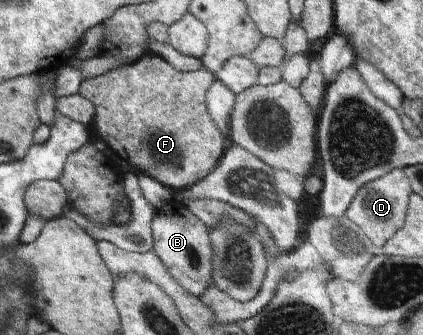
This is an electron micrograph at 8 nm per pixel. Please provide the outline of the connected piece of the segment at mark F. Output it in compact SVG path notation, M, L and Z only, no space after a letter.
M148 53L129 65L119 66L96 78L85 78L80 83L79 93L95 106L95 116L90 127L95 141L101 138L119 158L128 161L133 168L157 180L175 192L182 192L198 184L219 163L229 142L219 136L213 120L207 112L206 93L215 81L214 75L204 68L192 72L176 70L161 56Z

